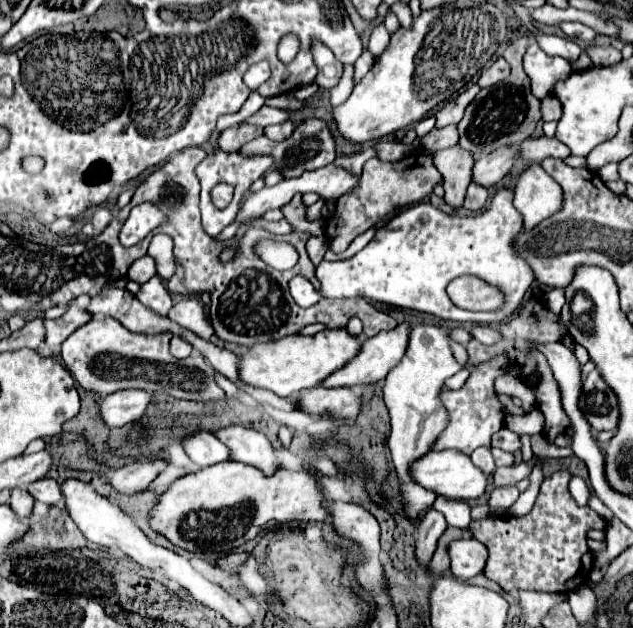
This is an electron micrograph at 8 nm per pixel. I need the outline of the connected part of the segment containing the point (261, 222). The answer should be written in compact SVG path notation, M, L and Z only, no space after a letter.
M257 219L257 221L253 221L251 225L255 225L255 227L265 227L267 231L277 233L277 235L293 233L293 225L291 225L287 219L281 219L281 221L275 221L275 223L269 223L269 221L265 221L265 219Z

